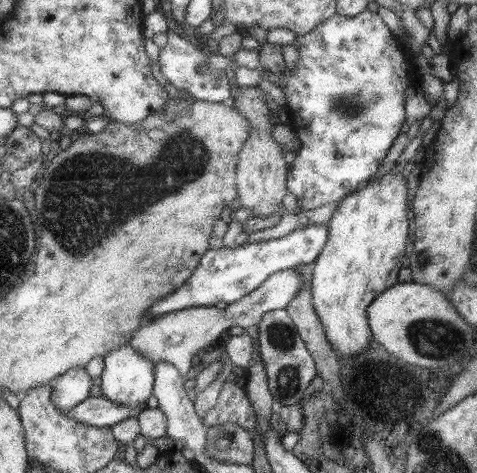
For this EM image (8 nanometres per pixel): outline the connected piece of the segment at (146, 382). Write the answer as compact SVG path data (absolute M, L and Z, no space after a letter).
M126 344L120 345L118 349L110 351L104 357L104 371L102 375L102 396L106 399L116 401L126 407L140 407L147 405L148 398L153 394L155 382L155 364Z

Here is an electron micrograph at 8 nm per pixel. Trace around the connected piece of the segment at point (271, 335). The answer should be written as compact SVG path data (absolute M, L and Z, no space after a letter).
M286 309L266 312L258 324L258 350L268 376L268 389L278 405L300 403L304 391L317 378L315 360L305 342L298 336L296 326Z

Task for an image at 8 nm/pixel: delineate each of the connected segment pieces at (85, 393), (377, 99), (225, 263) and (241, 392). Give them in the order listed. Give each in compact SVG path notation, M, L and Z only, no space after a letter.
M75 367L54 380L52 396L50 396L54 401L54 407L66 412L78 406L80 402L90 397L92 379L85 368Z
M369 9L353 17L336 14L326 19L322 25L315 26L314 30L306 35L298 35L293 45L300 53L296 68L292 70L292 74L278 81L278 85L282 88L286 98L285 107L291 115L290 125L300 138L300 148L296 150L296 158L294 158L292 164L287 165L286 190L294 194L298 200L299 208L307 211L326 206L328 203L340 202L344 197L354 193L380 169L380 165L386 158L390 147L394 144L396 137L401 134L400 128L407 120L405 118L404 94L406 94L406 88L415 83L415 67L412 61L413 56L404 51L398 37L394 36L392 30L386 26L384 19L378 13L369 11Z
M312 224L306 225L305 227L302 226L302 228L296 227L296 229L290 231L284 238L254 242L254 244L244 242L243 245L236 246L235 248L223 247L220 249L209 249L204 254L204 257L201 258L199 266L194 270L192 277L188 278L184 285L176 288L167 298L164 298L162 301L157 301L157 304L149 309L147 318L149 318L148 320L153 320L161 315L190 308L216 307L220 302L225 302L227 305L238 303L242 298L245 298L247 294L250 294L250 292L260 287L270 275L281 271L296 269L301 265L312 265L315 262L315 258L318 258L320 252L322 252L328 234L326 224Z
M233 378L222 386L217 403L206 412L203 419L203 425L207 428L226 422L234 422L251 433L256 426L255 414L245 389Z

